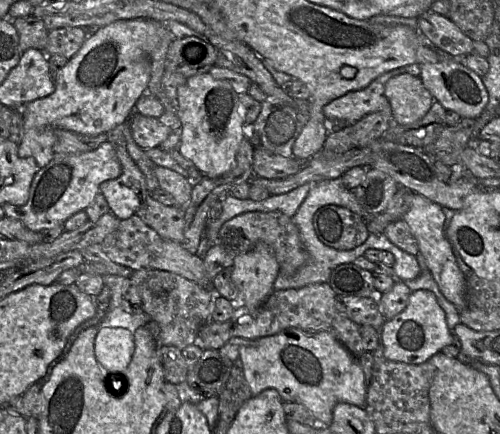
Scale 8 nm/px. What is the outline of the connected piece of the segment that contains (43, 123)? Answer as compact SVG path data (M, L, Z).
M143 18L121 19L92 28L80 50L53 76L55 91L20 109L24 135L18 144L19 156L33 157L38 167L43 168L55 156L55 129L94 136L106 134L126 123L138 99L147 92L149 55L164 36L165 30L162 22Z

